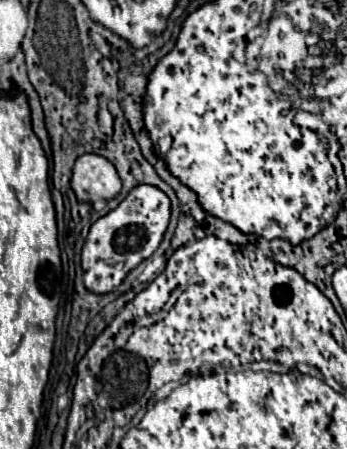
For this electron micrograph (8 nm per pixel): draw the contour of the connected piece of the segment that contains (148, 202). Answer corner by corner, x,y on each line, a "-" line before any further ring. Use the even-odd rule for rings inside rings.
145,183
133,187
129,195
117,205
117,209
109,211
105,217
99,217
89,229
81,251
85,287
93,293
113,291
133,267
155,253
169,225
169,217
171,201
161,189

